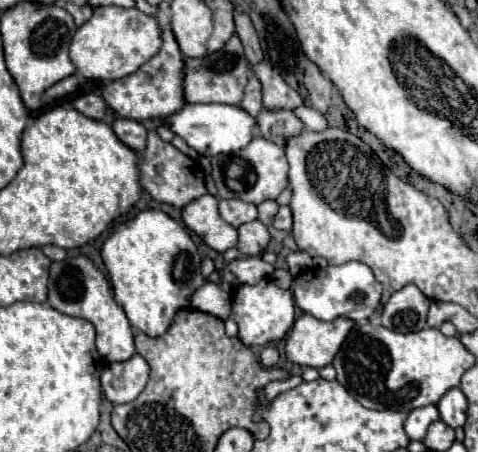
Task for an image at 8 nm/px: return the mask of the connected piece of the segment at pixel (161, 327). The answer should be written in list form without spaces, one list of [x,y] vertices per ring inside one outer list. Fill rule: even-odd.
[[[161,210],[139,212],[133,220],[113,230],[101,250],[115,300],[139,332],[157,338],[167,332],[177,312],[191,304],[191,296],[205,284],[201,258],[185,228]]]

